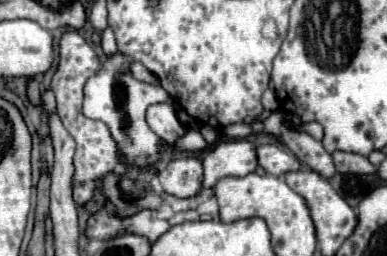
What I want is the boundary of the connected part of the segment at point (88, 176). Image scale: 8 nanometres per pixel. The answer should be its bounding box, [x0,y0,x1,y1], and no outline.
[52,31,118,205]

